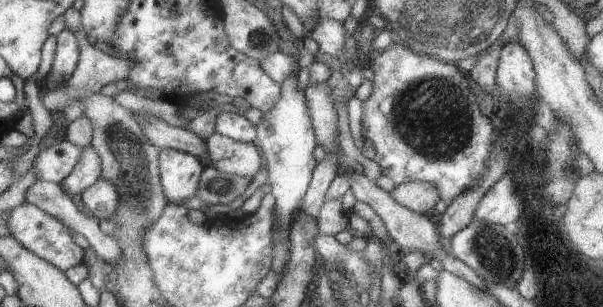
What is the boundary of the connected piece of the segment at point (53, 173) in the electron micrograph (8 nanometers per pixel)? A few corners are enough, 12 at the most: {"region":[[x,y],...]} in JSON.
{"region":[[69,139],[40,154],[35,172],[63,184],[86,149]]}

